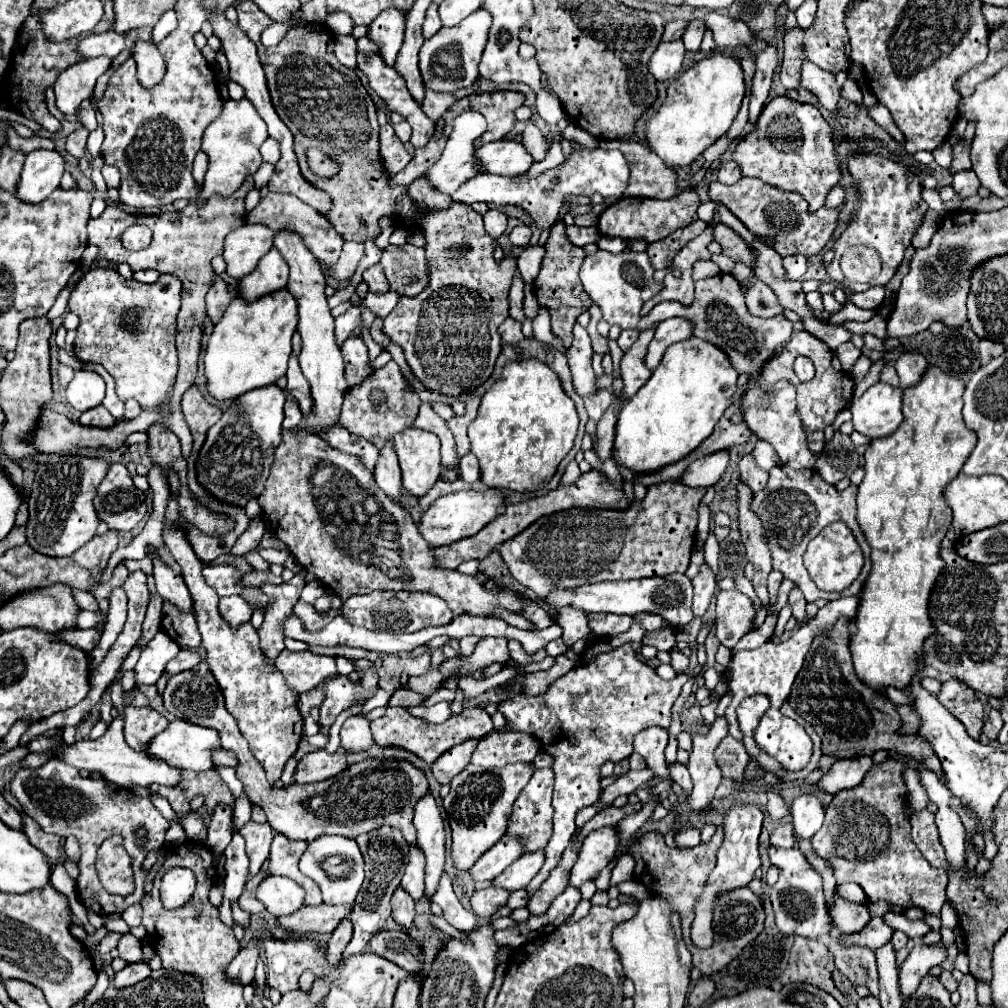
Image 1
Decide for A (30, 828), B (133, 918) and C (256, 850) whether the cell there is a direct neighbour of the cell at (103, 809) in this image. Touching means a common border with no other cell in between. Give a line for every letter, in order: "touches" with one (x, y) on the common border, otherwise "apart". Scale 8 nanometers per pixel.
A: touches (41, 827)
B: touches (130, 905)
C: apart

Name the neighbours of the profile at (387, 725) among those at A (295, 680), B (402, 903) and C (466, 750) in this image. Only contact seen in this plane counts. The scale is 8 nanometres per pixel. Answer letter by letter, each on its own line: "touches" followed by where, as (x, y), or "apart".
A: apart
B: apart
C: touches (453, 746)

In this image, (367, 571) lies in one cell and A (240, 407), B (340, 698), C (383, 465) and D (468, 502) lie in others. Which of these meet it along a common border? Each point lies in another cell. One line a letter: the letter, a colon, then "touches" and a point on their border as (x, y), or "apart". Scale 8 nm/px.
A: touches (271, 464)
B: apart
C: touches (382, 489)
D: touches (423, 537)

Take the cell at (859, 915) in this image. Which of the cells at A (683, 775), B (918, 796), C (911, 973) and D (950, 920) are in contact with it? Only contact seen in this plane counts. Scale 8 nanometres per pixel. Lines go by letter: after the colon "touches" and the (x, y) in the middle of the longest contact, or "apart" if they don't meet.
A: apart
B: apart
C: apart
D: apart

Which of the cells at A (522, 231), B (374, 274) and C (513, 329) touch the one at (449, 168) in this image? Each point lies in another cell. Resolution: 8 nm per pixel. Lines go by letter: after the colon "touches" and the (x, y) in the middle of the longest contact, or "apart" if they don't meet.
A: apart
B: apart
C: apart

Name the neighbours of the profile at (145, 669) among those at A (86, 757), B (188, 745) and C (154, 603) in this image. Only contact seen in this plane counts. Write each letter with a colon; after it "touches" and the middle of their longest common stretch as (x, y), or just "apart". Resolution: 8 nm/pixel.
A: touches (138, 659)
B: apart
C: touches (152, 637)

